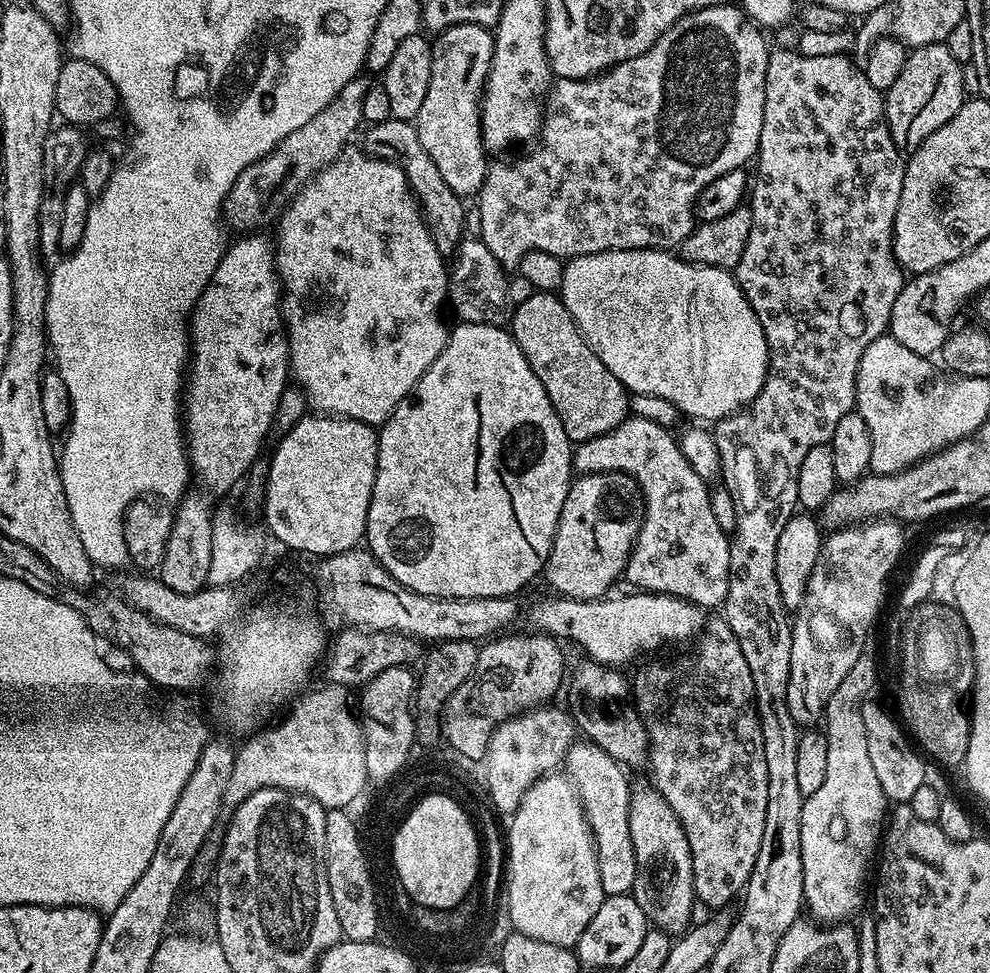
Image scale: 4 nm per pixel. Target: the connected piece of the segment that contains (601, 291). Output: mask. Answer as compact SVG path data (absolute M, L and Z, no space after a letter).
M631 248L630 250L606 250L598 254L586 254L585 256L571 257L565 263L562 282L558 289L558 295L563 300L566 310L572 315L576 329L584 335L584 340L602 358L602 366L622 382L622 386L628 389L629 393L638 396L657 396L666 398L676 407L677 413L693 416L693 421L715 422L733 416L741 408L750 403L760 393L764 385L764 379L768 376L768 343L766 334L762 330L762 322L754 314L746 294L738 286L735 275L727 268L711 268L701 264L690 264L687 260L680 259L679 255L668 250L659 248Z

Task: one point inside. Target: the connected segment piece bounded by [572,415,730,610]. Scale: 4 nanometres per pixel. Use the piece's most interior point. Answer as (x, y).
(681, 551)

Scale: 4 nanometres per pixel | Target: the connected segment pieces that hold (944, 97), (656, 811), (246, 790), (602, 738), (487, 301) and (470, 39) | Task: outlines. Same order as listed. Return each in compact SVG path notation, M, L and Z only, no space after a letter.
M947 43L927 44L909 51L902 74L898 74L894 86L887 88L884 96L884 117L900 149L914 150L922 141L930 138L938 126L950 122L950 118L958 114L966 99L963 68L964 64L950 54Z
M645 782L631 789L630 798L630 836L634 843L636 872L631 895L635 898L649 923L659 931L670 936L678 936L686 932L691 925L692 910L696 907L695 876L693 874L693 856L690 854L687 829L678 818L679 813L666 802L663 793L657 791L655 785Z
M328 684L323 687L317 692L309 691L301 695L287 709L288 717L277 728L265 727L249 735L245 739L248 741L236 748L234 770L230 770L230 782L224 791L225 805L240 804L250 794L263 788L281 788L287 792L301 792L305 796L319 797L327 810L345 805L345 800L350 800L356 795L356 790L360 788L360 781L363 779L364 759L359 732L350 718L353 701L348 699L349 689L342 687L341 684Z
M588 662L580 664L576 673L567 681L568 704L570 713L577 729L584 732L589 741L598 745L610 758L614 758L625 769L645 767L648 764L648 735L646 726L636 711L633 693L630 691L629 677L624 677L623 671L603 662Z
M479 238L461 240L458 251L450 264L448 274L447 303L456 311L456 320L466 324L507 325L510 320L510 301L508 298L509 273L504 273L505 265Z
M459 24L450 26L435 37L430 66L430 87L426 89L426 98L422 101L422 110L418 110L416 133L422 150L430 154L434 166L442 173L446 186L462 198L475 197L484 185L484 179L490 167L489 153L484 147L482 126L480 125L480 101L484 98L484 83L488 80L488 71L494 54L494 36L491 31L477 24Z

